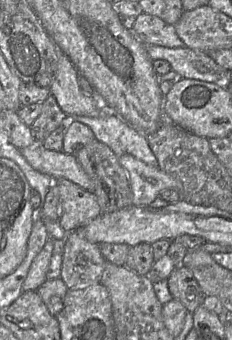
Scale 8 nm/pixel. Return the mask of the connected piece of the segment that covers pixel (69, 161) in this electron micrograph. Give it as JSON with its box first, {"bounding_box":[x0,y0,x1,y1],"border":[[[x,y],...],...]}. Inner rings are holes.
{"bounding_box":[19,142,93,193],"border":[[[38,142],[19,150],[35,170],[54,179],[67,179],[93,193],[93,182],[75,156],[48,150]]]}

